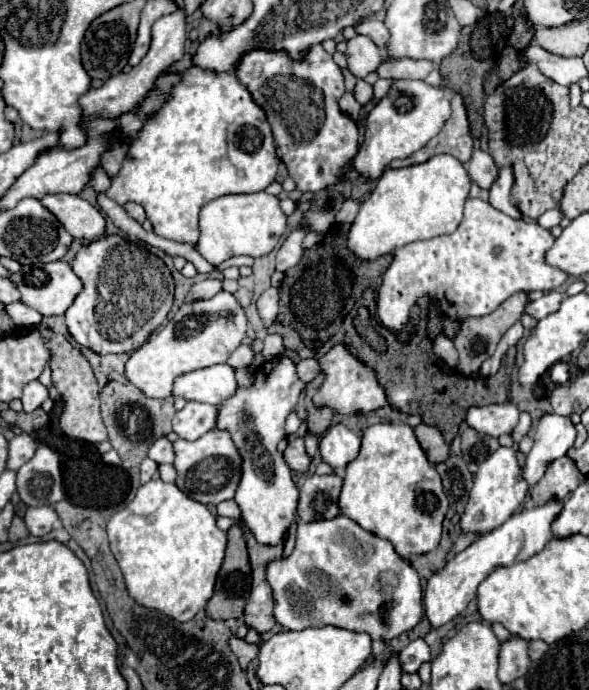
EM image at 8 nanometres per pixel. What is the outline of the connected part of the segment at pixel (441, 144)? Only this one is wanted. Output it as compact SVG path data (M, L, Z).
M453 94L451 98L451 118L445 122L441 132L421 150L411 154L405 160L395 160L391 168L403 168L403 166L413 166L427 162L435 154L451 154L459 162L469 162L473 154L473 138L469 132L469 120L465 112L465 104L461 94Z

